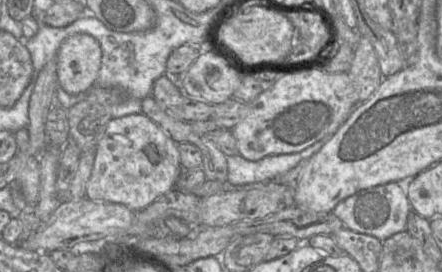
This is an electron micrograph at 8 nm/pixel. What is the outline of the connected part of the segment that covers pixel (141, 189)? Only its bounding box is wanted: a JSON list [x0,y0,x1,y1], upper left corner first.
[87,113,182,212]

